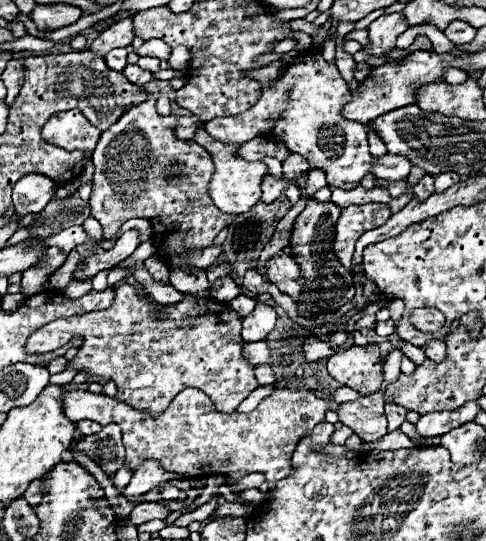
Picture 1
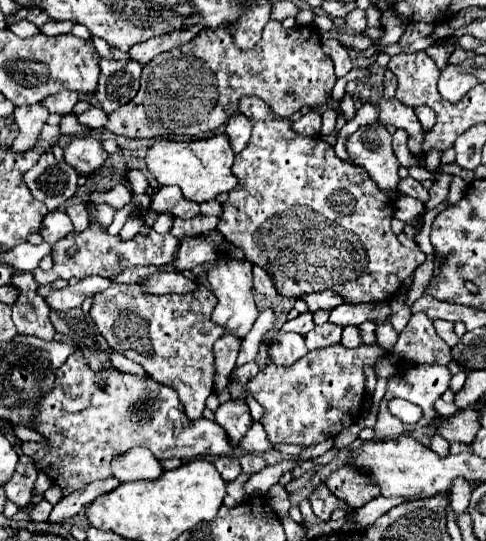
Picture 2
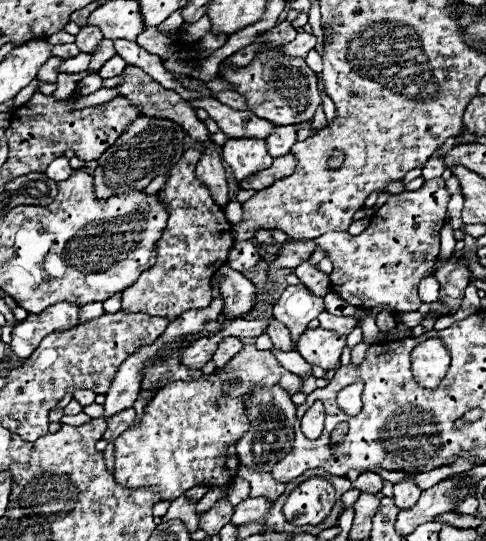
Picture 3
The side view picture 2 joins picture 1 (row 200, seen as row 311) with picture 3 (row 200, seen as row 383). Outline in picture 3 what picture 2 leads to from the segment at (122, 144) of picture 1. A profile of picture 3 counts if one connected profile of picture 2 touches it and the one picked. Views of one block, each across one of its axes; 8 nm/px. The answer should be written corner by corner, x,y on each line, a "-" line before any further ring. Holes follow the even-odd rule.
202,148
186,150
180,162
176,162
170,168
166,184
156,194
168,210
168,224
162,230
162,238
156,242
156,264
144,270
140,278
122,292
122,312
128,312
128,314
144,312
150,316
166,316
168,320
172,320
174,316
180,316
180,312
186,312
188,308
204,308
212,302
210,280
212,280
212,274
226,264
228,252
234,244
234,236
232,236
232,224
226,220
222,206
218,206
210,198
208,188
194,176
194,168
200,156
202,156

